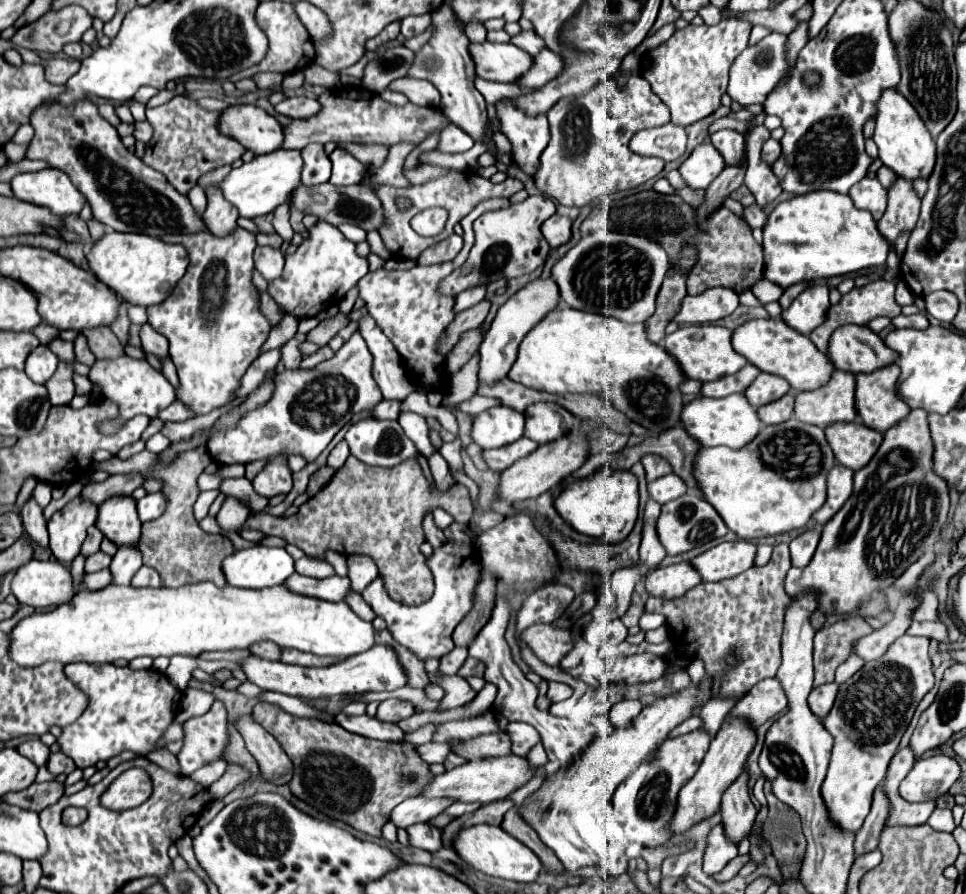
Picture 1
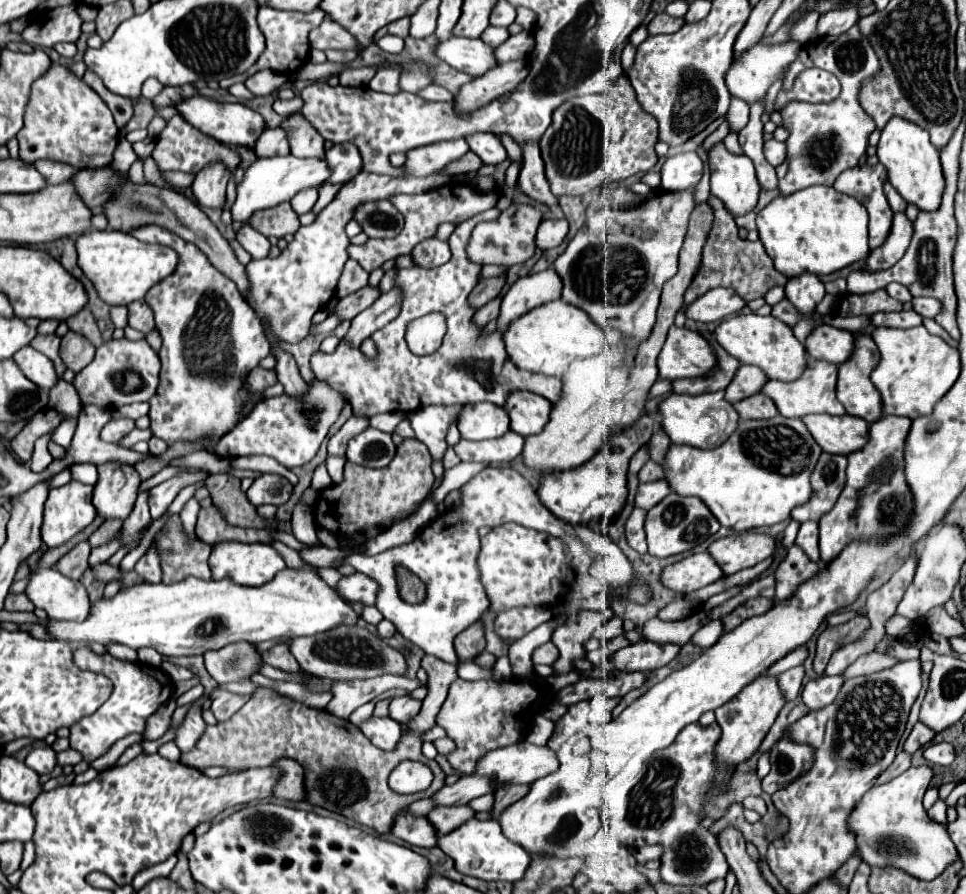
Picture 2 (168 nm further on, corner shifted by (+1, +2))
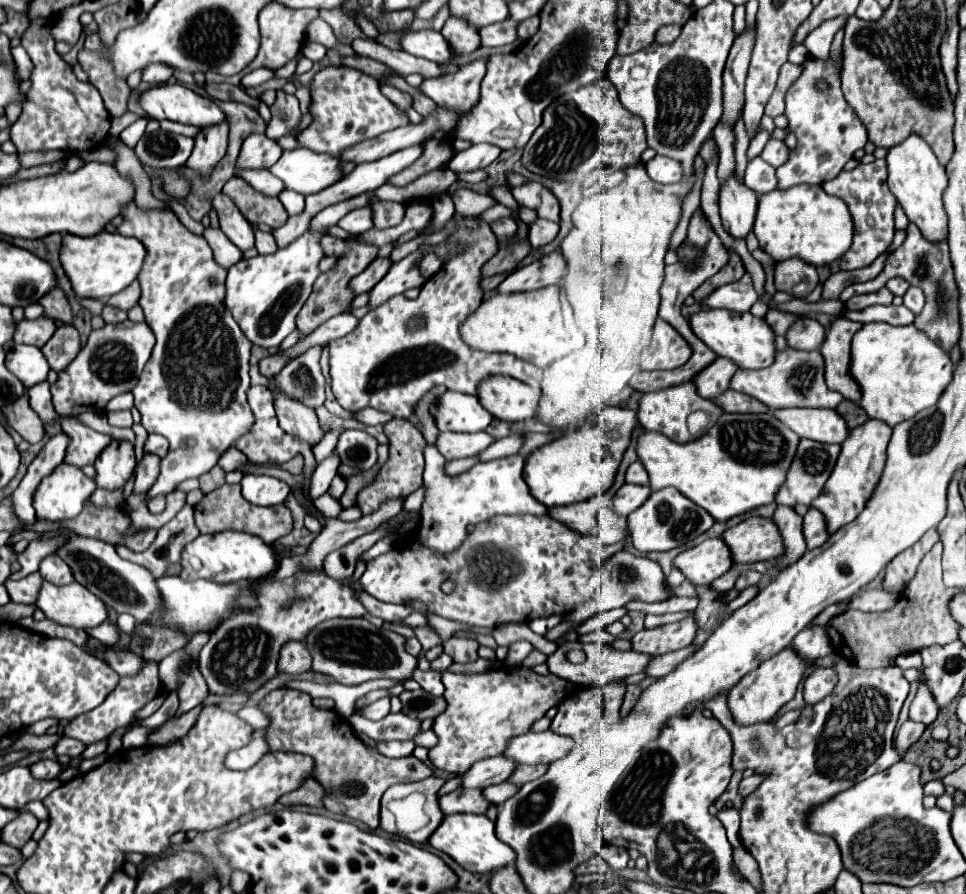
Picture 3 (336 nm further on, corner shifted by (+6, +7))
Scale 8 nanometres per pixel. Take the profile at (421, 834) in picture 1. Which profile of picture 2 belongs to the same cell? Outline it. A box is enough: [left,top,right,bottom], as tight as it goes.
[427,805,475,835]

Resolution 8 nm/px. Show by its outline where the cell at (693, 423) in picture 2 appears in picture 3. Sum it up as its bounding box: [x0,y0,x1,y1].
[638,382,722,444]

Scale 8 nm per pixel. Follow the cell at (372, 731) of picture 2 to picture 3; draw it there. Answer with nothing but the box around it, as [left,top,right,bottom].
[376,740,414,758]

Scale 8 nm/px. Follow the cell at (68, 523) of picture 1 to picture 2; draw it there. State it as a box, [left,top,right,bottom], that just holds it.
[41,481,97,547]

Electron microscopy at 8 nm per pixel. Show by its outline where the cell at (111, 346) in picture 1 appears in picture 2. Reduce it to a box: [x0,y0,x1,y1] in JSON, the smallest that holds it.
[65,307,103,347]

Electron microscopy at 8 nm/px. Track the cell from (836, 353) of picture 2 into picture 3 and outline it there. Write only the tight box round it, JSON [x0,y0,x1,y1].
[786,318,826,350]

